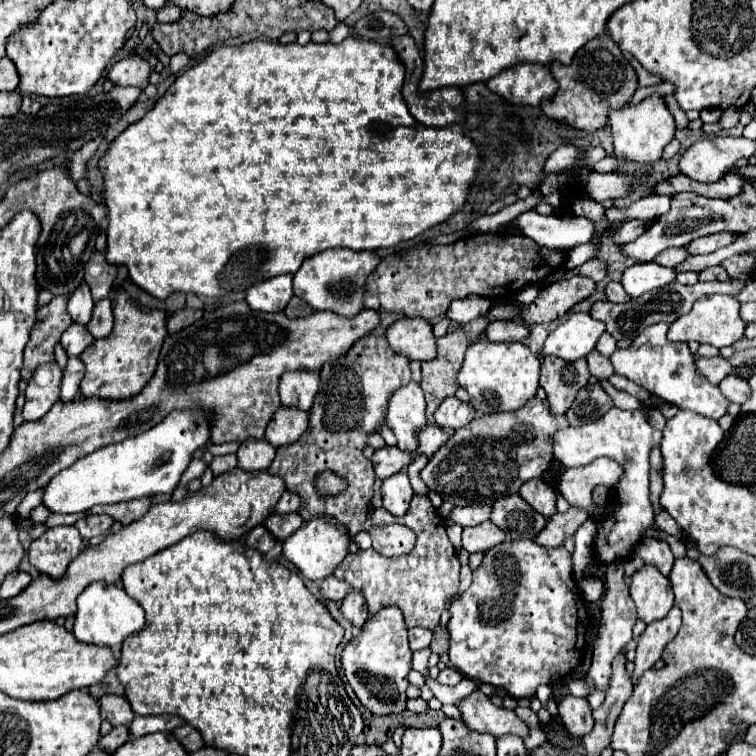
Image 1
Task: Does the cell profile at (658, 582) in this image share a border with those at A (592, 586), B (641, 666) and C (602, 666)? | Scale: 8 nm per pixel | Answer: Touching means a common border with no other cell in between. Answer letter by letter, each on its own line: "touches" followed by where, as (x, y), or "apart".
A: apart
B: touches (662, 617)
C: touches (632, 599)

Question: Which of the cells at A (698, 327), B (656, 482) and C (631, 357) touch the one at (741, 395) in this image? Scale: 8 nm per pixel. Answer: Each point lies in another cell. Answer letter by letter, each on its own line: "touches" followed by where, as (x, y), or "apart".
A: apart
B: apart
C: touches (723, 394)

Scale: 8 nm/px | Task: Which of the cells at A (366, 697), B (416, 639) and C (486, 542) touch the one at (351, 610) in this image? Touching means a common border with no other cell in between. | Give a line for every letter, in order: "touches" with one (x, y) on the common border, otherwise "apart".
A: touches (365, 622)
B: apart
C: apart

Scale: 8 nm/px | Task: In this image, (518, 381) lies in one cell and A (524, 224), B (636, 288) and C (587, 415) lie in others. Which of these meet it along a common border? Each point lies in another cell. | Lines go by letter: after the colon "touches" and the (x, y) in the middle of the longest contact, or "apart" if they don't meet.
A: apart
B: apart
C: apart

